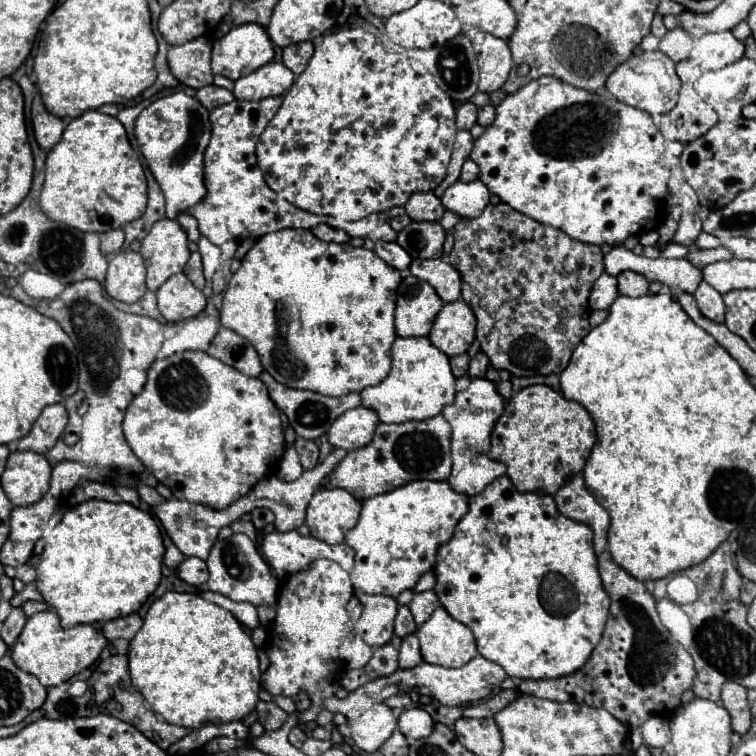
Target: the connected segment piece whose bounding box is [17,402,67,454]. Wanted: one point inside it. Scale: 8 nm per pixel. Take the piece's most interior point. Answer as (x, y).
(50, 425)

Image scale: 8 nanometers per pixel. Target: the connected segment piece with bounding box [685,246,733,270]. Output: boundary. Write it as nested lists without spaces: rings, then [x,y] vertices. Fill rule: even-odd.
[[[691,246],[689,254],[687,254],[685,258],[687,258],[695,268],[703,270],[707,264],[713,264],[713,262],[719,262],[719,260],[731,260],[733,254],[731,254],[731,250],[727,250],[727,248],[723,248],[723,246],[713,248],[713,250],[701,250],[701,248],[697,248],[697,246]]]

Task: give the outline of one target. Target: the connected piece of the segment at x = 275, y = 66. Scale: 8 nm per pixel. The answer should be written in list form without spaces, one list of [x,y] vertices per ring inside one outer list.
[[[267,62],[259,70],[239,78],[233,94],[237,100],[263,100],[269,96],[283,96],[295,80],[295,74],[281,62]]]

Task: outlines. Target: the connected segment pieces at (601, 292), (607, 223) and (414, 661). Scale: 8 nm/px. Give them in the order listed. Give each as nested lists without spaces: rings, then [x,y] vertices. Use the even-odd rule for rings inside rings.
[[[603,274],[603,276],[597,278],[597,282],[595,282],[593,290],[591,290],[589,304],[595,310],[607,310],[615,302],[617,296],[619,296],[617,280],[613,276],[609,276],[609,274]]]
[[[541,76],[537,80],[527,82],[525,86],[521,86],[517,92],[509,94],[499,106],[497,106],[497,116],[495,122],[491,126],[485,128],[485,132],[475,140],[475,146],[471,150],[471,160],[479,166],[481,174],[479,180],[489,188],[491,194],[497,194],[505,204],[509,204],[513,210],[531,216],[537,222],[555,226],[559,230],[563,230],[569,238],[579,240],[579,242],[587,242],[587,244],[623,244],[631,234],[643,234],[649,230],[659,228],[665,222],[665,206],[663,202],[667,202],[669,196],[669,188],[667,188],[667,180],[669,180],[669,162],[665,158],[665,146],[663,146],[663,136],[659,132],[659,128],[655,126],[653,118],[639,108],[627,106],[625,102],[615,100],[611,94],[607,94],[605,90],[599,92],[589,92],[589,90],[581,90],[575,88],[567,82],[561,82],[559,78],[553,76]]]
[[[407,634],[407,638],[403,638],[399,648],[399,668],[413,668],[421,662],[423,658],[419,650],[419,640],[415,634]]]

